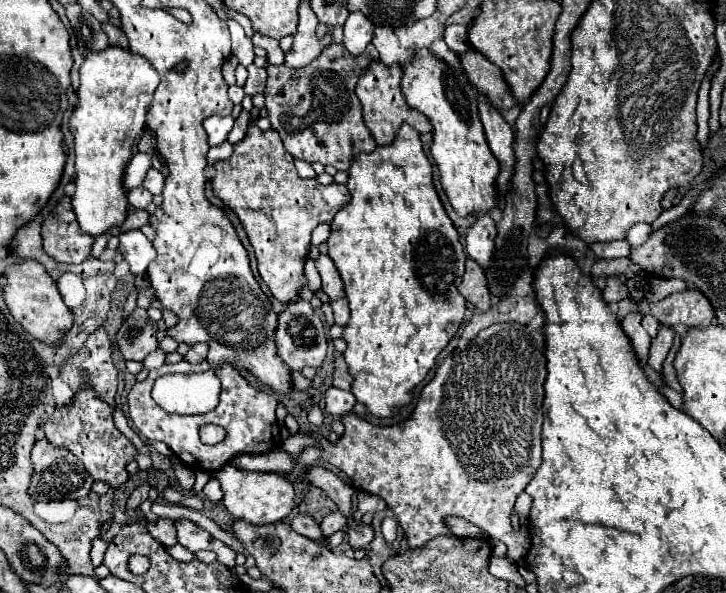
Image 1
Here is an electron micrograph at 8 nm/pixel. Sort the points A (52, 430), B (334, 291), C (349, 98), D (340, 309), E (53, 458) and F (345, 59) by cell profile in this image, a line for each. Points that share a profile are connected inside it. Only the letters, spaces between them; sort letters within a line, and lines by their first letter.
A
B
C F
D
E

